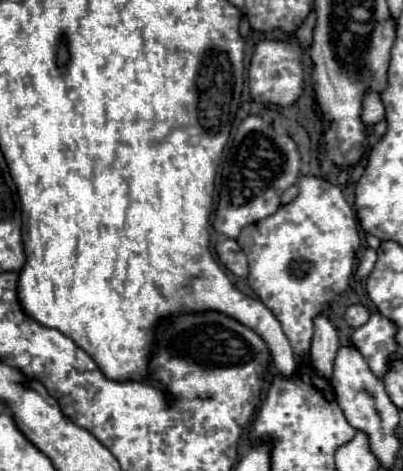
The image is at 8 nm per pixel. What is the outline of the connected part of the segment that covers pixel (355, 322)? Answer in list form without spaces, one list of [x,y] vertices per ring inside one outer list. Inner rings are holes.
[[[350,305],[344,313],[344,321],[350,325],[350,327],[360,327],[368,321],[370,313],[362,307],[362,305]]]

